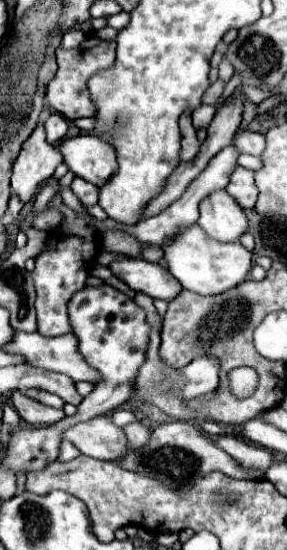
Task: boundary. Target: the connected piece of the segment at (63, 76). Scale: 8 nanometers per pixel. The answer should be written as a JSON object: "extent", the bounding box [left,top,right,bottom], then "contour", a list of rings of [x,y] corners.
{"extent":[45,37,115,121],"contour":[[[87,37],[79,47],[75,49],[57,49],[57,75],[55,79],[47,85],[47,95],[45,101],[47,105],[51,105],[53,109],[57,109],[59,113],[63,113],[65,119],[73,121],[79,117],[93,117],[95,115],[95,107],[91,105],[89,99],[89,91],[87,91],[87,79],[103,69],[103,67],[111,67],[115,61],[115,41],[103,41],[103,39],[95,39],[95,37]]]}

